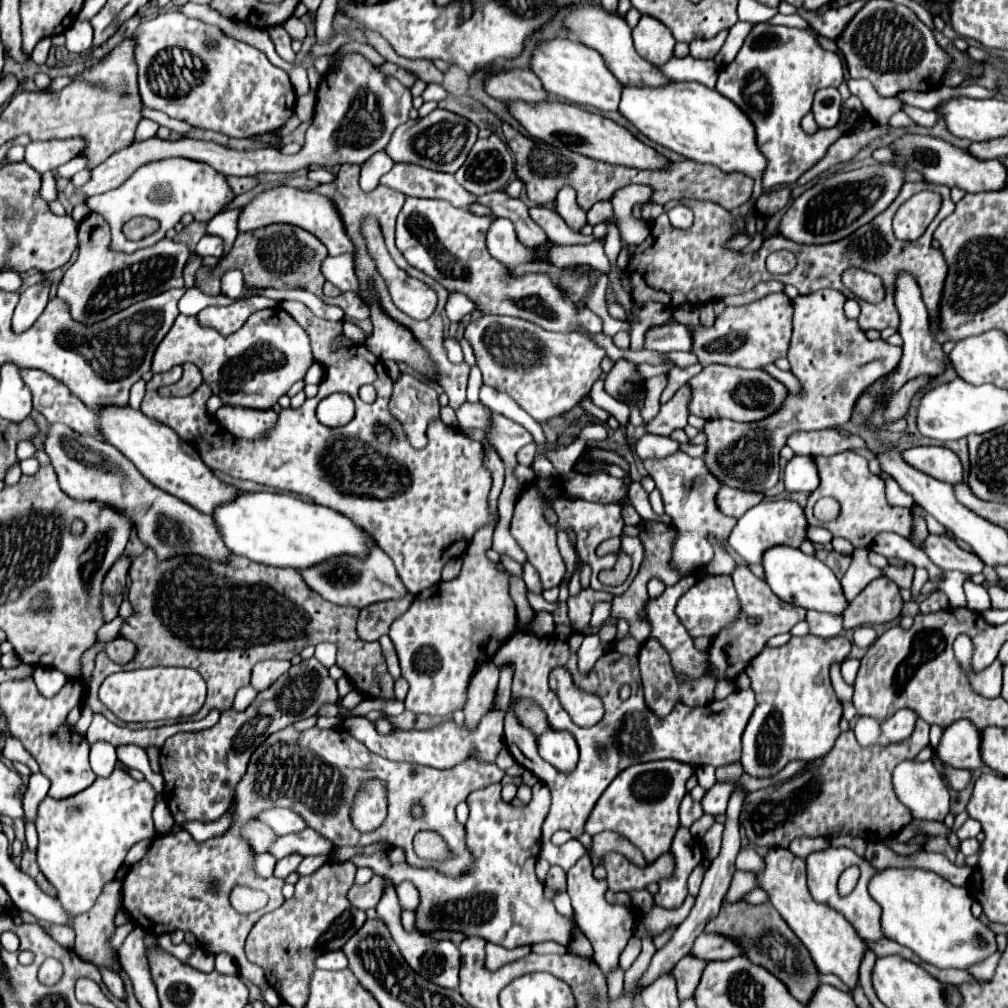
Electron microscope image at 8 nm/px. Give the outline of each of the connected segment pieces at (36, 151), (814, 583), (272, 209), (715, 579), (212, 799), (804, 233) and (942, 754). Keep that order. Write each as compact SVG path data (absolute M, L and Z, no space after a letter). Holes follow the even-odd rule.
M50 139L46 143L30 143L26 147L26 163L34 167L38 173L56 171L60 165L68 163L70 159L78 157L82 149L84 139Z
M770 547L770 551L764 551L762 555L762 567L764 567L764 579L768 587L786 603L804 607L804 609L814 609L822 613L832 613L832 615L842 615L846 609L848 601L842 595L840 581L836 575L826 567L822 561L818 561L812 555L804 555L800 549L794 547Z
M274 187L268 191L258 193L248 205L240 209L238 215L238 233L254 231L258 227L268 227L274 223L288 223L294 227L302 227L304 231L310 231L314 237L318 237L330 255L338 253L352 253L352 241L346 235L346 229L340 221L340 215L334 211L334 203L330 203L328 197L324 195L314 195L314 193L304 193L294 187Z
M706 575L702 579L698 579L698 583L694 583L678 599L676 615L680 617L682 625L690 633L690 637L700 637L700 635L714 637L720 629L724 629L736 617L738 609L740 609L740 603L738 603L738 595L732 585L732 577L730 575Z
M316 657L292 665L274 685L260 691L246 711L222 713L220 725L199 732L176 733L160 751L160 767L166 779L164 799L178 825L184 821L216 821L234 801L234 787L246 773L250 755L272 733L318 713L326 703L336 703L336 681ZM248 721L248 729L246 729Z
M900 163L892 167L872 165L848 173L830 175L826 181L816 183L814 187L804 191L796 201L792 201L792 205L778 223L778 233L782 233L794 243L806 245L822 245L844 239L862 225L870 223L878 213L882 213L896 199L902 183L904 171Z
M960 719L944 729L940 745L934 749L936 757L956 769L984 767L980 759L980 729L970 721Z

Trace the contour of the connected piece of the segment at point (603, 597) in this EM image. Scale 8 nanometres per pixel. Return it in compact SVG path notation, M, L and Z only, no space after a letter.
M582 589L576 597L568 599L568 617L574 625L574 631L582 631L590 623L592 607L596 601L610 601L610 593Z

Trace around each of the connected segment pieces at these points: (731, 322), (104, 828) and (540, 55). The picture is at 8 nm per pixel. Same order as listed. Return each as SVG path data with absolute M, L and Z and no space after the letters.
M786 293L766 295L742 307L726 307L720 315L716 315L712 327L704 327L700 323L698 307L676 307L674 321L694 327L692 353L704 367L710 363L722 363L742 369L762 369L764 365L770 365L776 359L786 357L792 335L790 299L786 297Z
M118 761L108 779L96 779L86 791L60 801L46 797L38 807L38 865L58 889L62 907L72 915L86 913L94 905L102 887L116 877L134 843L156 835L152 821L156 791L148 781L132 779L120 765Z
M550 39L536 43L530 59L530 69L542 81L548 95L558 95L576 105L590 105L600 111L618 111L620 81L608 71L598 51L570 39Z

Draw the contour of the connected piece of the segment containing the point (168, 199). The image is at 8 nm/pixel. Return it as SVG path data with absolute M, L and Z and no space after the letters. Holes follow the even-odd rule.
M172 157L172 159L162 159L162 161L152 161L152 163L142 165L138 171L134 171L134 175L122 187L102 193L102 195L94 195L86 199L86 203L92 211L98 211L110 223L112 247L116 251L132 253L136 249L150 247L156 241L160 241L166 235L166 231L172 229L180 221L184 213L192 213L196 221L208 223L208 219L212 219L218 211L222 211L234 197L236 195L230 189L226 177L218 173L216 169L212 169L208 163ZM132 217L158 219L160 227L154 235L148 235L140 241L130 241L122 233L122 225L130 221Z

